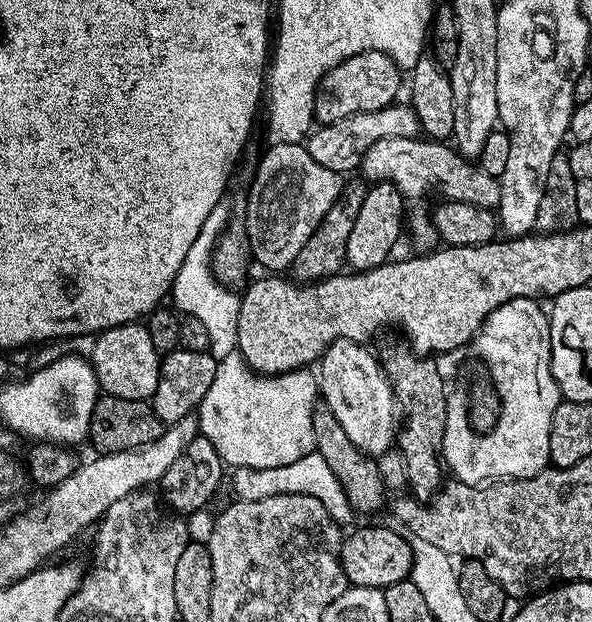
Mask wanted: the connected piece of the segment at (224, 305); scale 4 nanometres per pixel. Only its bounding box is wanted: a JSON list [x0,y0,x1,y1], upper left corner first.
[170,203,241,339]

